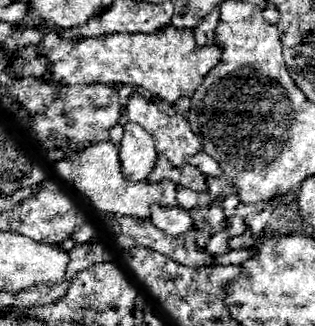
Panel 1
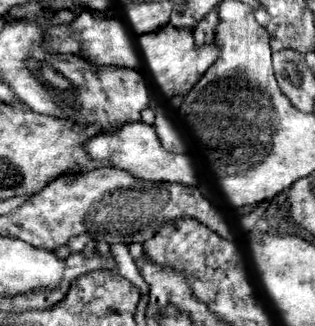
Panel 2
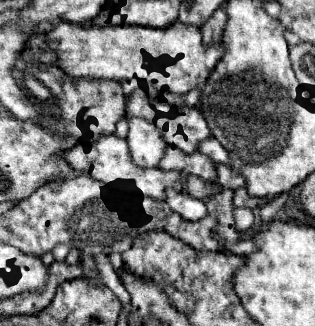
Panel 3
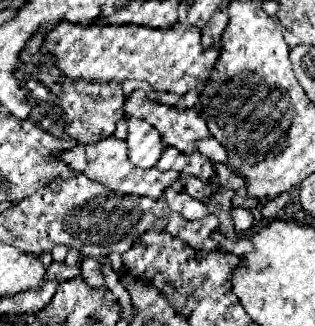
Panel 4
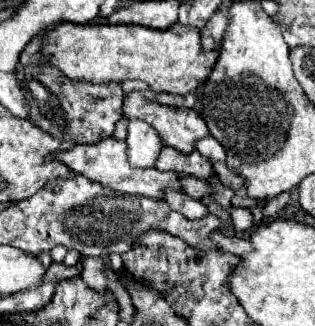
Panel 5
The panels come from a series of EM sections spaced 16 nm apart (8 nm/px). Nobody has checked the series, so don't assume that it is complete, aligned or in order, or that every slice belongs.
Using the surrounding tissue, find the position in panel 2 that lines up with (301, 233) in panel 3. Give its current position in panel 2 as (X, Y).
(283, 242)

